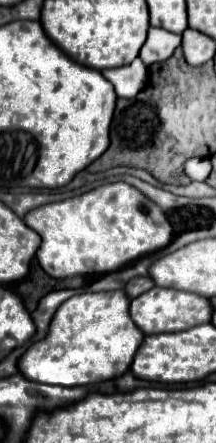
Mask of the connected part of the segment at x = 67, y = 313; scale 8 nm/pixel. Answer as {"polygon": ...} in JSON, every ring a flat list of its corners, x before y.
{"polygon":[[123,289,81,293,57,309,47,337,33,343,19,359,19,371,31,381,63,387,111,381,129,371,143,339,145,333,129,317,129,297]]}

